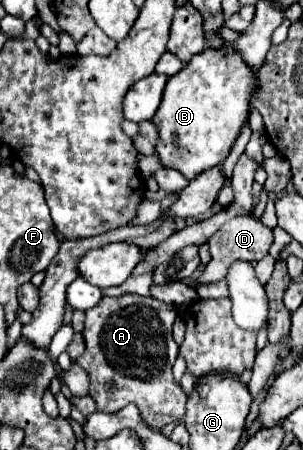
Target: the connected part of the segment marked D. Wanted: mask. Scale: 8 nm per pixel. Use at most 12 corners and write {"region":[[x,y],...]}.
{"region":[[236,217],[210,237],[212,261],[194,283],[226,277],[234,261],[262,259],[274,237]]}

